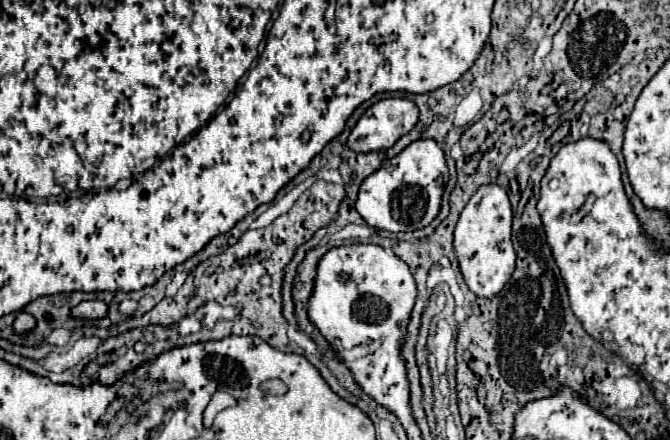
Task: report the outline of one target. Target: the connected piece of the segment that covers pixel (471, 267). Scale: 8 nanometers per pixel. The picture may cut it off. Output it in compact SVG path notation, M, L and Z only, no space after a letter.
M498 184L480 186L478 192L466 204L464 212L460 214L454 232L454 250L460 262L460 271L468 288L476 296L494 298L510 280L516 263L510 232L512 232L512 208L506 190L500 188Z

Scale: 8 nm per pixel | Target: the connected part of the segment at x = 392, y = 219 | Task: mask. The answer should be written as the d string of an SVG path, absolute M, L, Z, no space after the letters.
M420 138L416 142L410 142L410 146L406 146L394 158L382 162L382 166L362 182L354 206L358 214L374 228L388 232L420 230L428 226L440 210L440 178L448 178L444 152L434 140Z

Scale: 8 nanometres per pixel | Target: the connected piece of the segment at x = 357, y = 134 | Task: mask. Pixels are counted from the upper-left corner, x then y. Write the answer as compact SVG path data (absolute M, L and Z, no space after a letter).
M384 98L372 104L356 122L356 126L350 130L350 136L346 140L348 148L354 152L374 152L374 150L386 150L390 148L400 136L410 132L414 124L418 122L418 108L414 102L406 98Z

